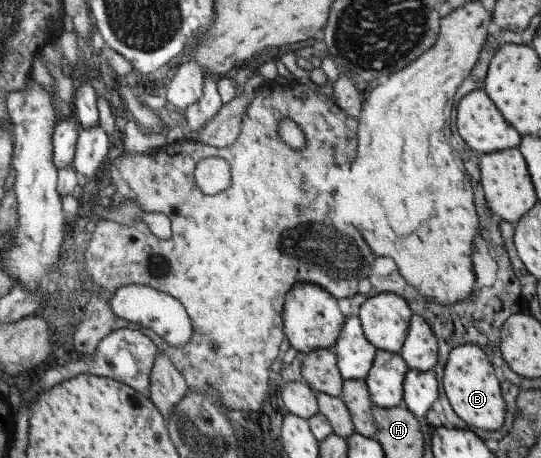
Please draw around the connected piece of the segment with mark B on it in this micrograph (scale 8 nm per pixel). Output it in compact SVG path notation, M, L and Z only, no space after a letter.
M463 344L457 346L449 354L447 365L444 369L444 378L441 380L441 388L447 392L455 414L465 420L471 426L483 428L483 430L499 430L505 422L505 400L501 393L500 381L495 376L489 358L485 352L475 344Z

